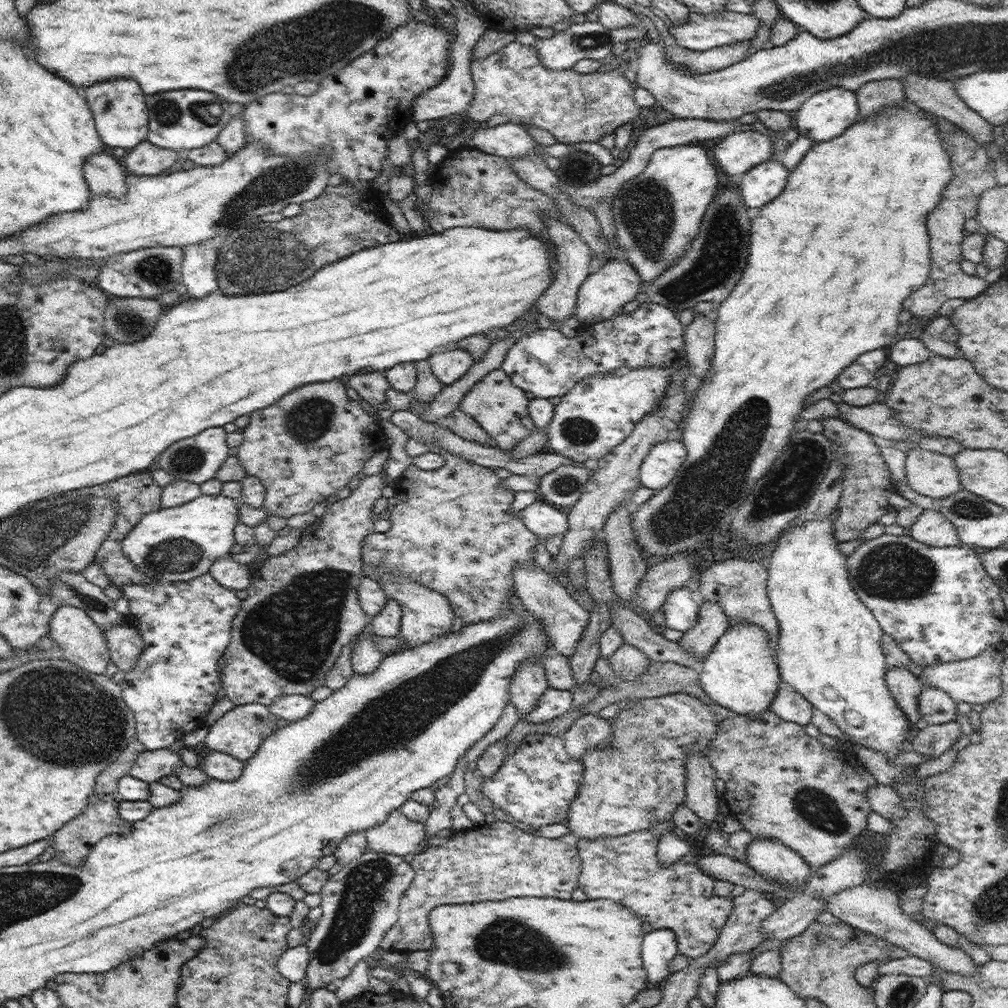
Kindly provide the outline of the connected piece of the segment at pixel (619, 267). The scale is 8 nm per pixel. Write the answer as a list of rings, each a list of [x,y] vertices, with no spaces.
[[[608,259],[606,265],[596,273],[589,274],[577,293],[575,317],[579,322],[594,324],[621,313],[626,303],[636,299],[643,280],[626,259]]]

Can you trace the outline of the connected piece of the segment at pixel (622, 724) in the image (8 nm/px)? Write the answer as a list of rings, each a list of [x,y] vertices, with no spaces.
[[[678,692],[671,693],[666,696],[651,697],[648,699],[633,700],[633,702],[619,705],[619,714],[614,719],[610,719],[613,722],[615,740],[611,742],[611,746],[607,748],[591,748],[587,750],[587,753],[582,758],[583,763],[583,780],[580,790],[574,798],[573,803],[568,811],[568,828],[570,832],[577,835],[579,838],[588,838],[594,840],[601,836],[624,836],[629,832],[638,832],[641,830],[651,830],[651,826],[659,820],[670,821],[673,818],[674,811],[683,804],[685,798],[686,789],[686,767],[687,756],[692,751],[706,751],[710,741],[716,736],[719,722],[716,721],[716,715],[714,711],[710,709],[710,706],[702,703],[699,699],[694,698],[686,693]]]

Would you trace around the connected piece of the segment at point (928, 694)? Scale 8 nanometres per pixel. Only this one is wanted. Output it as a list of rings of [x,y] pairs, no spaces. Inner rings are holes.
[[[931,686],[922,690],[918,698],[921,721],[927,725],[938,725],[956,719],[957,703],[950,694]]]

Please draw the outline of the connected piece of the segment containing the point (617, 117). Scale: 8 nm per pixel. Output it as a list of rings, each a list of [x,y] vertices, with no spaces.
[[[514,40],[486,58],[472,59],[470,66],[475,91],[467,115],[480,123],[488,122],[496,114],[503,114],[512,124],[528,124],[543,128],[554,135],[558,143],[574,144],[599,142],[605,134],[615,132],[619,126],[632,122],[640,112],[640,106],[635,103],[634,98],[636,85],[628,81],[624,75],[630,67],[628,63],[610,71],[588,74],[578,73],[572,68],[550,70],[543,65],[532,45],[522,45]]]

